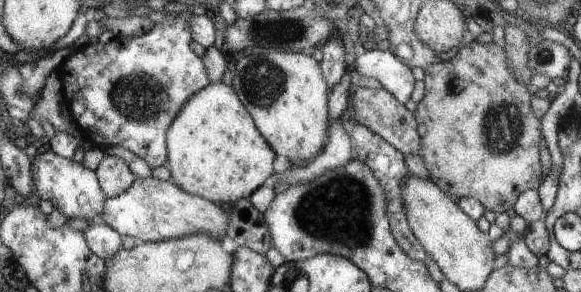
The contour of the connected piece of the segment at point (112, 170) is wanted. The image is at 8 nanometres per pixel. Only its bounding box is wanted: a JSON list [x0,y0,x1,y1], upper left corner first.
[95,154,136,198]

